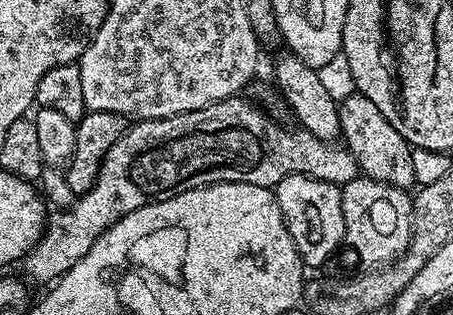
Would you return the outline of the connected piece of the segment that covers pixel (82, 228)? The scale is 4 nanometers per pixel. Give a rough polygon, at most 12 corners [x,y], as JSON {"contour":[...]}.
{"contour":[[249,98],[127,126],[21,260],[53,284],[109,227],[213,183],[359,178]]}

